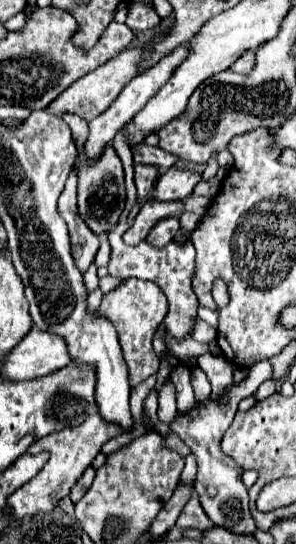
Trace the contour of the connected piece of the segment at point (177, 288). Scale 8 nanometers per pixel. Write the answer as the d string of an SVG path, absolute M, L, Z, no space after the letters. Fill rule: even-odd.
M120 129L114 137L113 146L119 155L125 174L125 188L127 199L125 202L125 209L119 217L117 229L111 231L109 235L109 243L111 243L111 263L109 263L109 273L113 277L137 277L137 279L145 279L145 281L153 281L155 285L159 285L159 289L165 293L167 301L169 301L169 313L165 317L167 323L167 331L175 337L175 339L187 339L191 325L193 325L193 315L197 313L197 297L191 289L191 277L195 275L195 258L196 250L191 243L183 243L177 245L175 241L171 241L167 247L163 249L155 249L149 243L139 243L139 245L129 246L123 243L121 235L125 231L127 216L132 205L136 201L136 187L134 183L134 167L133 154L127 145L127 138L125 137L125 129Z

